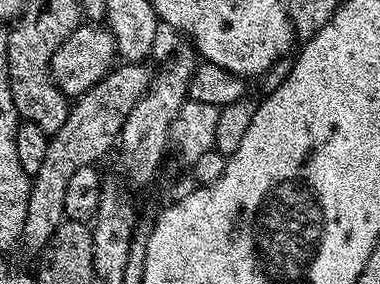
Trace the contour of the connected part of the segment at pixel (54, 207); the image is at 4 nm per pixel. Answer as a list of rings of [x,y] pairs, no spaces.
[[[147,63],[120,64],[112,68],[92,89],[74,98],[67,110],[65,123],[61,123],[59,130],[50,134],[45,159],[31,177],[22,244],[27,244],[34,251],[42,251],[53,231],[57,231],[57,227],[65,220],[65,191],[69,178],[81,171],[81,167],[98,166],[99,160],[110,149],[116,148],[125,119],[129,119],[129,111],[133,111],[139,96],[151,86],[153,69],[149,66]]]

